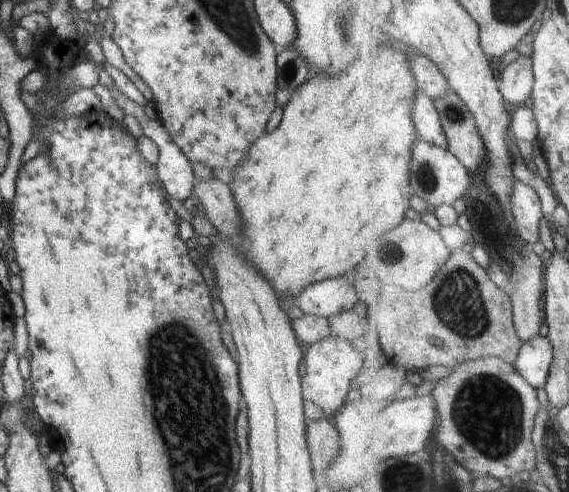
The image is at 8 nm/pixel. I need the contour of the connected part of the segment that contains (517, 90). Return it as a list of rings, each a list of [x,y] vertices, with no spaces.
[[[522,55],[510,63],[499,79],[507,104],[525,106],[531,102],[535,90],[535,62],[532,55]]]

